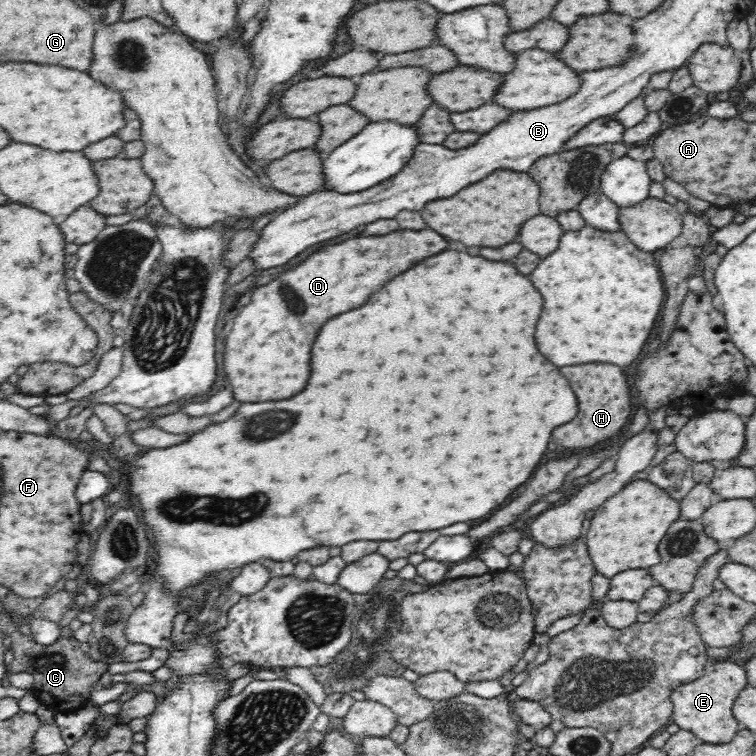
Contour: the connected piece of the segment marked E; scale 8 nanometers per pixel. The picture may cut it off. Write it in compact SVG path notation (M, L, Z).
M728 660L712 661L706 665L702 678L674 688L671 694L671 720L680 729L694 733L703 743L729 743L742 727L733 715L734 701L747 686L744 667Z

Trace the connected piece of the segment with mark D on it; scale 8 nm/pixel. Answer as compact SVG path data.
M400 230L376 238L352 238L342 244L326 246L320 252L314 252L296 268L284 272L280 278L262 288L256 288L252 294L252 302L244 306L234 318L232 332L226 340L224 372L226 380L232 386L234 398L240 402L268 402L292 398L294 394L302 392L310 378L310 350L318 336L318 330L332 316L366 304L374 292L378 292L388 280L392 280L400 272L444 250L448 250L448 242L434 230Z

